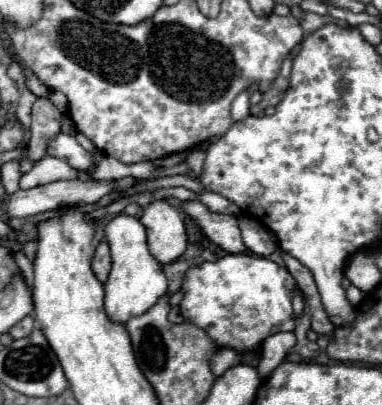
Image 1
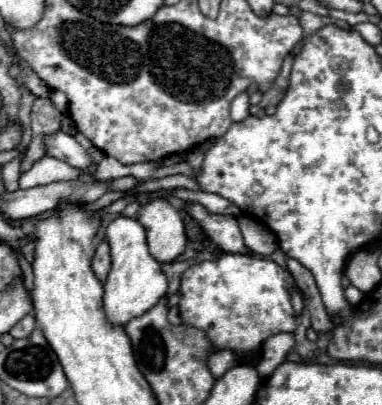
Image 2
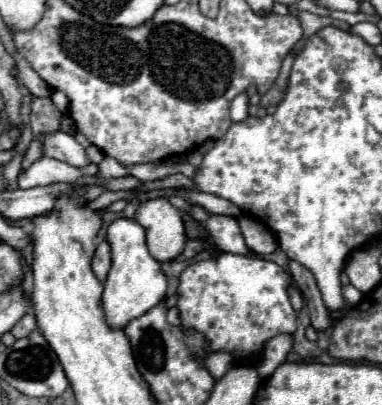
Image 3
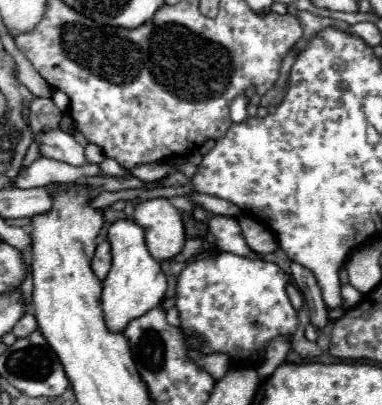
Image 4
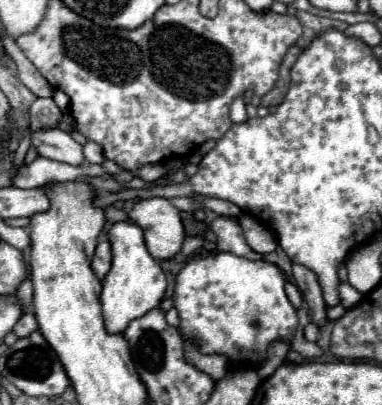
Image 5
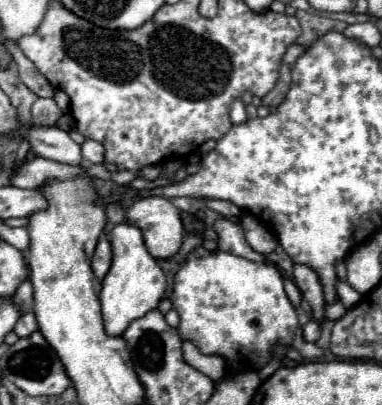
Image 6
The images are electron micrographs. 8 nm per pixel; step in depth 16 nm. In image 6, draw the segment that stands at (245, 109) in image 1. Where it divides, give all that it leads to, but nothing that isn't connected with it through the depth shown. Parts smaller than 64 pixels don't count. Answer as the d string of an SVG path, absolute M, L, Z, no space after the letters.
M236 100L236 104L232 104L230 120L232 120L232 124L242 124L246 120L246 108L244 108L242 100Z

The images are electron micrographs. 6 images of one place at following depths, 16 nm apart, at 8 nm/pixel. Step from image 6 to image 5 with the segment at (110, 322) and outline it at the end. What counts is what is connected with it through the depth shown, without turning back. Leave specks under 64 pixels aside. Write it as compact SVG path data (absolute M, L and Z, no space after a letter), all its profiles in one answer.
M118 222L110 230L110 244L112 244L112 268L102 280L102 314L108 334L122 334L124 328L156 308L166 292L166 276L160 264L148 254L144 244L144 234L136 224Z

